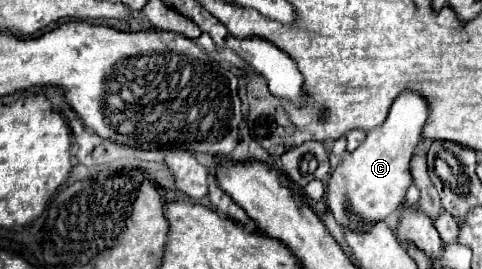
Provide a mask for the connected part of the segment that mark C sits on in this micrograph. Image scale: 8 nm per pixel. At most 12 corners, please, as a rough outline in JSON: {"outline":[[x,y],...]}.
{"outline":[[404,92],[326,186],[340,226],[404,204],[426,100]]}

